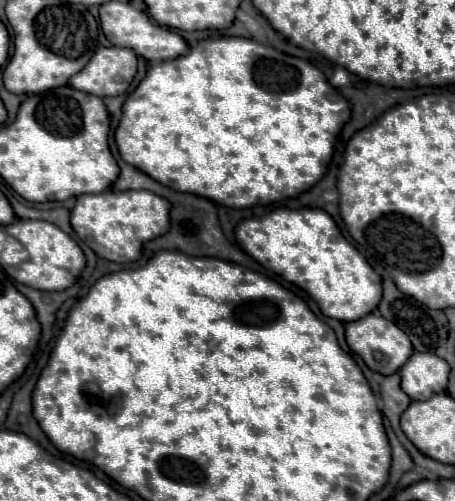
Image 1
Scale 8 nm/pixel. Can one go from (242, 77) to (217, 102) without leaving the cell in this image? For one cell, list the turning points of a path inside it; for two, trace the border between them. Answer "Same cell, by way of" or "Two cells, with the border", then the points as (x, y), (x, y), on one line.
Same cell, by way of (246, 86), (231, 95), (225, 103)

